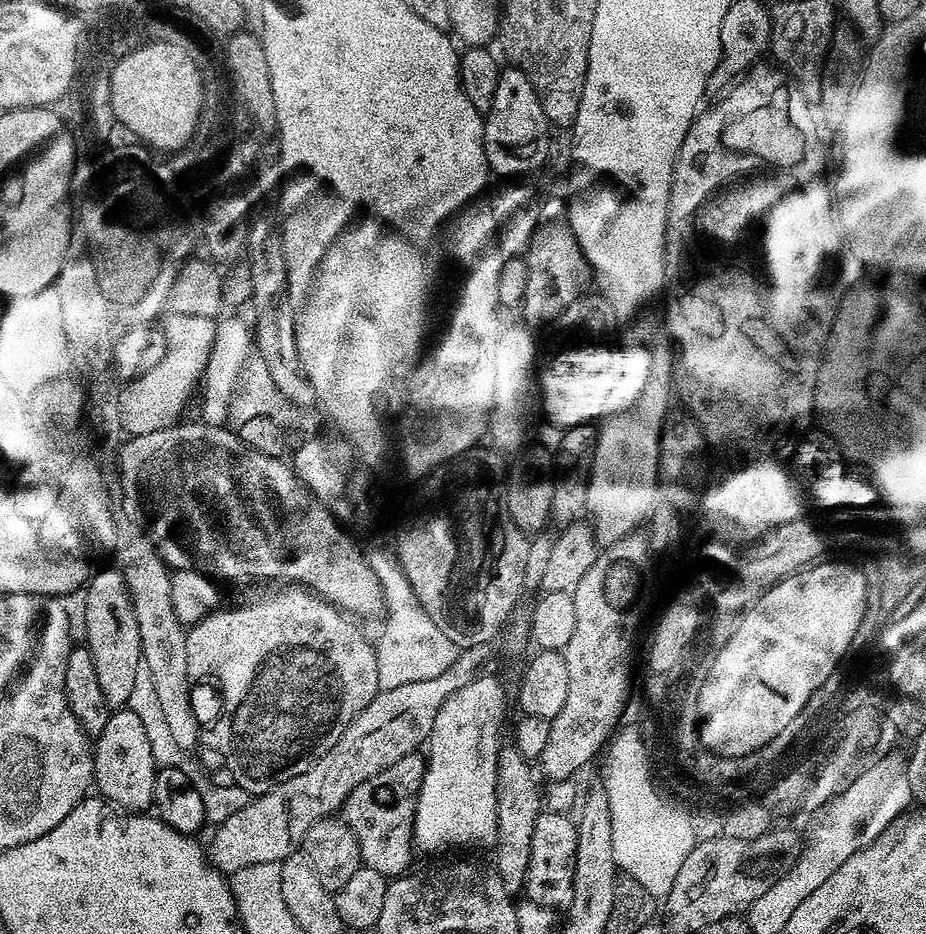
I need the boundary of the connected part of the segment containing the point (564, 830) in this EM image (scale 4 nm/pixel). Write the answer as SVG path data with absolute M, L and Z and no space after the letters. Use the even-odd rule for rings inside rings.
M551 810L541 811L538 822L534 822L534 838L530 838L530 862L524 879L523 895L531 903L566 910L574 902L574 870L578 850L577 821L571 815Z

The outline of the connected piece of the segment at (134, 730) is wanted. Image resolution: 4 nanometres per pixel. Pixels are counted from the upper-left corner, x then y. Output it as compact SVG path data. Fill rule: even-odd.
M129 710L113 711L106 730L94 742L94 784L97 789L100 787L99 795L129 813L147 813L156 798L157 771L149 735L141 719Z

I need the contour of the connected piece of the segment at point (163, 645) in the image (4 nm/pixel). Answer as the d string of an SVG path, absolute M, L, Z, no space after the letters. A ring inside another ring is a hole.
M143 533L132 535L123 552L126 564L122 566L124 581L132 595L139 634L143 640L144 659L149 664L155 681L155 689L165 719L175 741L182 750L193 751L202 729L196 717L194 704L190 702L188 663L186 662L185 627L174 614L171 571L161 558L151 539Z

